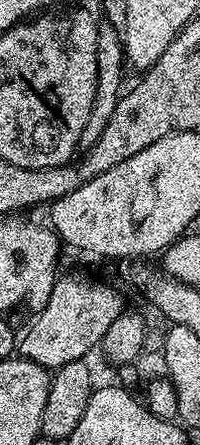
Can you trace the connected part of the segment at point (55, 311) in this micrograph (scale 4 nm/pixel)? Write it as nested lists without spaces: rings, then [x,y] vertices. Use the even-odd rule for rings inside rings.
[[[59,276],[52,287],[52,295],[44,307],[26,326],[16,346],[17,352],[32,363],[42,365],[47,371],[60,368],[64,363],[72,363],[89,358],[89,353],[101,346],[104,335],[112,323],[124,311],[122,297],[110,285],[101,285],[98,281],[89,281],[86,277]]]

